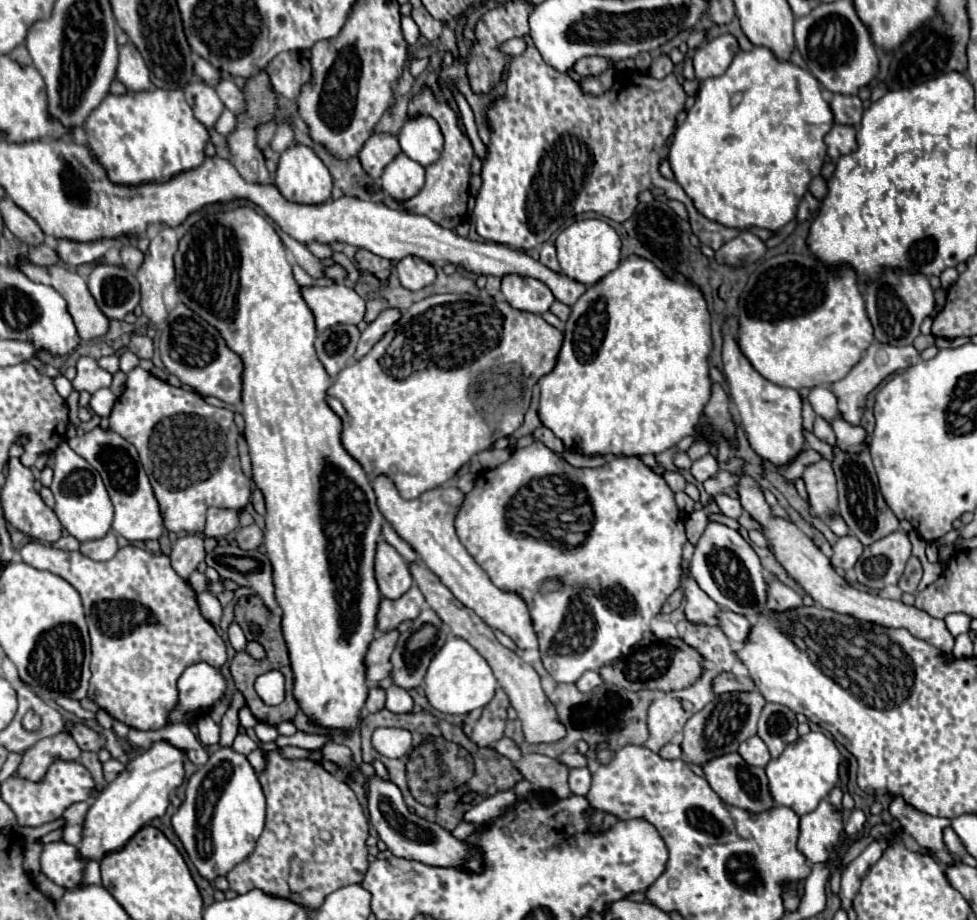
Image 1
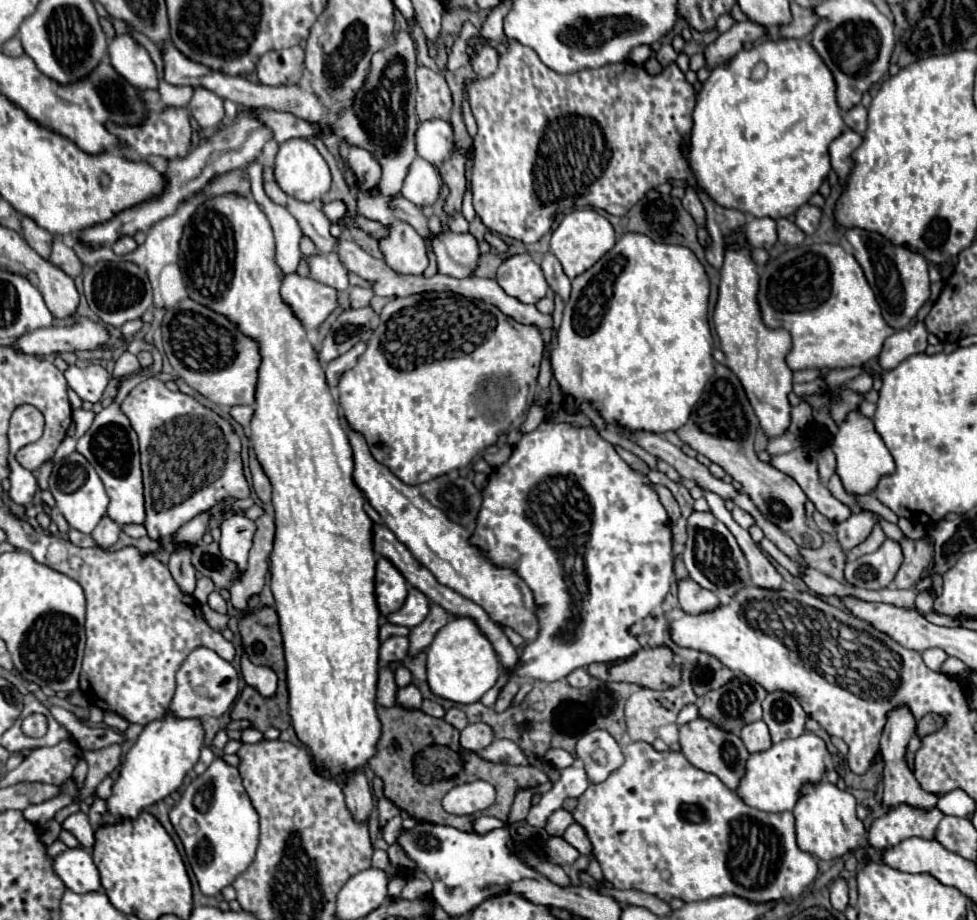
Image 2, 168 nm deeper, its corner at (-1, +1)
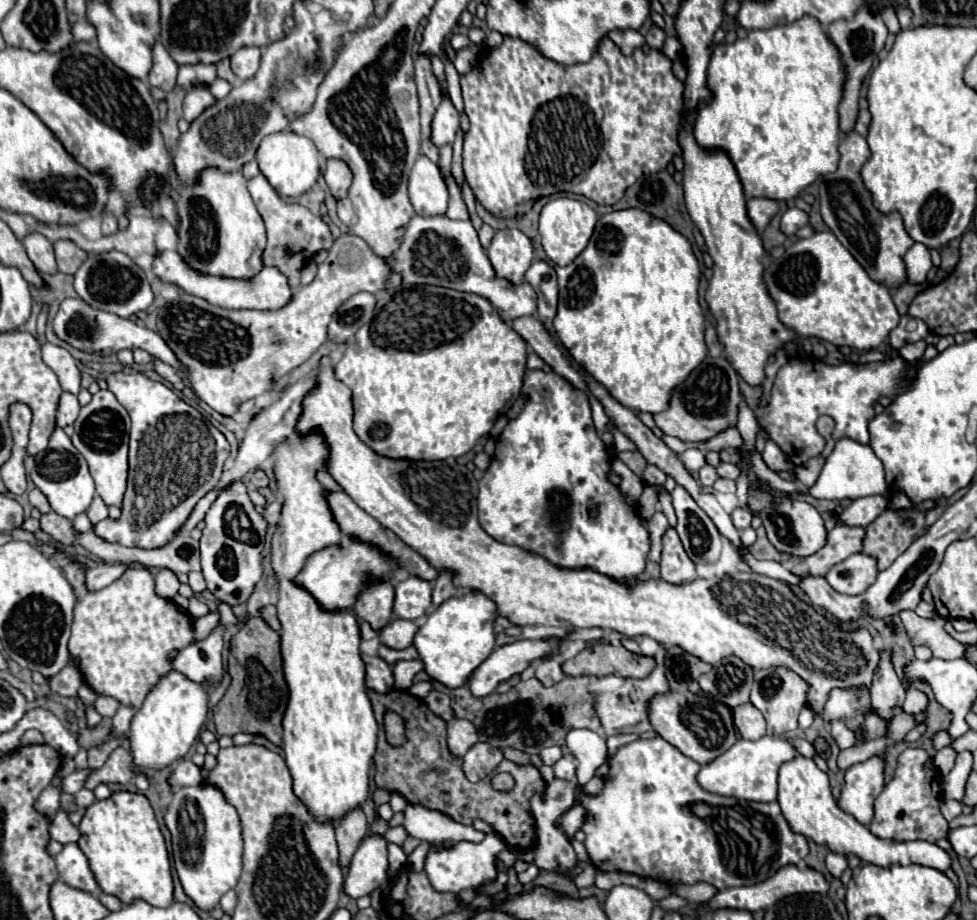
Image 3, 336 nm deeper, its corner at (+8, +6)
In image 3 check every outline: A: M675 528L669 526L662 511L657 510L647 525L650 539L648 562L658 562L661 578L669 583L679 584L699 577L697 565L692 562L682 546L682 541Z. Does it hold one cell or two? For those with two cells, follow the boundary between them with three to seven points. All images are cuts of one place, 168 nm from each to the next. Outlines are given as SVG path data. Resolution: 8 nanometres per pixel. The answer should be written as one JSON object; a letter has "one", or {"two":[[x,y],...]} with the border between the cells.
{"A":{"two":[[669,526],[664,533],[658,562]]}}

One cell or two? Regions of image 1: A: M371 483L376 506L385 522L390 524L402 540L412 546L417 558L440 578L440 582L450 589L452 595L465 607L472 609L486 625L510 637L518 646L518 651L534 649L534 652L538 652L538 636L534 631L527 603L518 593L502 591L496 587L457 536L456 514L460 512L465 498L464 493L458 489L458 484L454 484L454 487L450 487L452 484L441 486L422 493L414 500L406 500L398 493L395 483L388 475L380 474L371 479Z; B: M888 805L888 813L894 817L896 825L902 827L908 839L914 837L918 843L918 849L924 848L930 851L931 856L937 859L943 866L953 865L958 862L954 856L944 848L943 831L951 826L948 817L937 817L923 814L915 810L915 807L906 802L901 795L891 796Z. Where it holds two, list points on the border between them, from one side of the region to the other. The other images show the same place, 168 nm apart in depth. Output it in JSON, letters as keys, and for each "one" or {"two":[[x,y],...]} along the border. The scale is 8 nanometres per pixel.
{"A":"one","B":"one"}

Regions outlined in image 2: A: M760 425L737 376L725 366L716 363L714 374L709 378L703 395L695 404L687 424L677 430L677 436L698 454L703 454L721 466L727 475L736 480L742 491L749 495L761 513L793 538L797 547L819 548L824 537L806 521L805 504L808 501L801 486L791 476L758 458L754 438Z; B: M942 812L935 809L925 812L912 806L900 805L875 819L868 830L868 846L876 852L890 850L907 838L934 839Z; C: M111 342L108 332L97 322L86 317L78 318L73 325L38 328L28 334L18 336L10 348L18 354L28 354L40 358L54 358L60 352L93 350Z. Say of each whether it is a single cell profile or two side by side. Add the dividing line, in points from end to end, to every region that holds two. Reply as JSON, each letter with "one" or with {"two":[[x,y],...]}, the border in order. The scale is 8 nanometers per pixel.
{"A":"one","B":"one","C":"one"}

